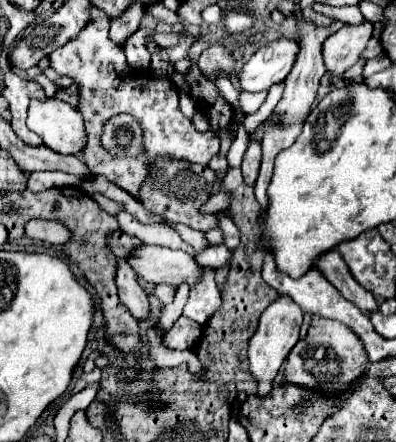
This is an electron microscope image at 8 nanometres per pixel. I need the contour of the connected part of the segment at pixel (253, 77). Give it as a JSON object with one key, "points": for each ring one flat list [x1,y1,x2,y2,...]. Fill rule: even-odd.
{"points":[[287,37,261,45,239,71,241,89,251,93,267,91,273,83,283,81,295,65,297,53,299,43]]}

